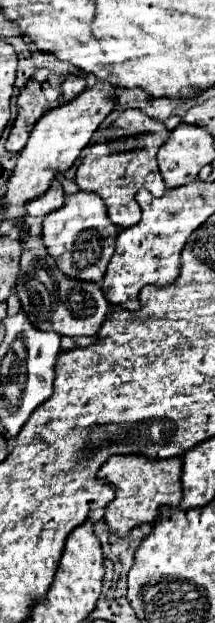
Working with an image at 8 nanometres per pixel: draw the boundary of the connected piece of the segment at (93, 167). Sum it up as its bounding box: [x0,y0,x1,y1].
[77,132,169,228]

